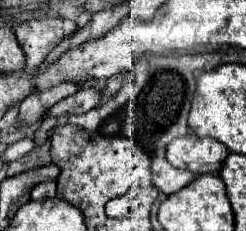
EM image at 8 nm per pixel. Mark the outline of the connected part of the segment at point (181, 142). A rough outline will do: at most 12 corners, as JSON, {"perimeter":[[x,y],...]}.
{"perimeter":[[194,134],[174,138],[166,160],[174,168],[216,174],[228,148]]}

